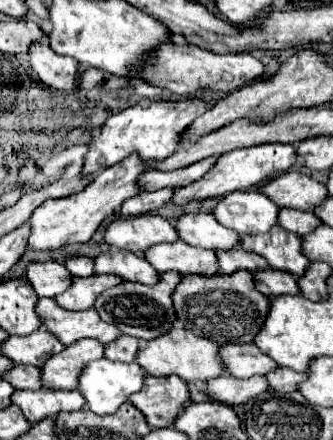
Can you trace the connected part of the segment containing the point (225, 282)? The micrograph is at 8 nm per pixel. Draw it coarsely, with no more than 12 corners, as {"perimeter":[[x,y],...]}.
{"perimeter":[[250,271],[190,275],[174,309],[218,345],[252,343],[270,299]]}

